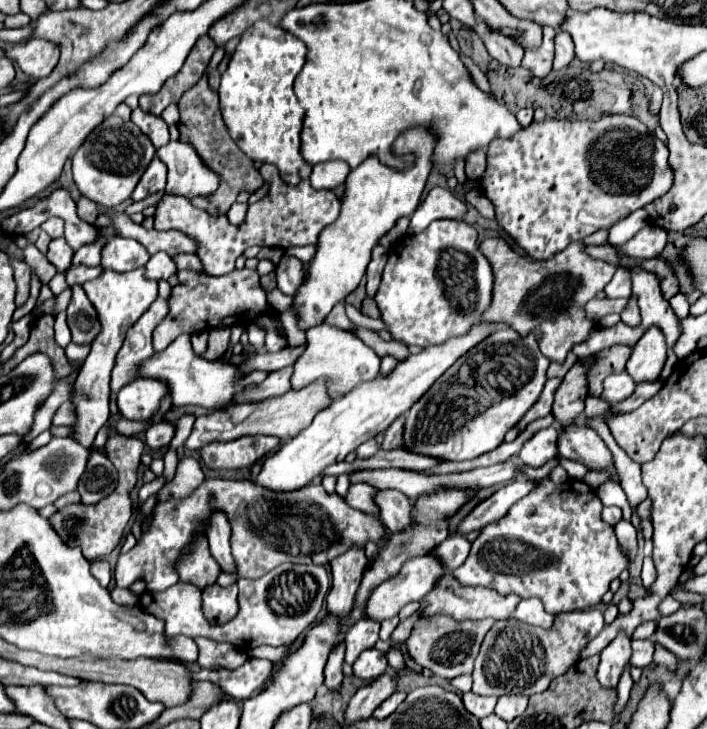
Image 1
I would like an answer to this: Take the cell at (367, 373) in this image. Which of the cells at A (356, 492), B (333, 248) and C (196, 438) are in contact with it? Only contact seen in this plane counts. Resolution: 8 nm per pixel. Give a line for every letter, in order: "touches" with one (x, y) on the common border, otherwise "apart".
A: apart
B: touches (314, 326)
C: touches (314, 382)

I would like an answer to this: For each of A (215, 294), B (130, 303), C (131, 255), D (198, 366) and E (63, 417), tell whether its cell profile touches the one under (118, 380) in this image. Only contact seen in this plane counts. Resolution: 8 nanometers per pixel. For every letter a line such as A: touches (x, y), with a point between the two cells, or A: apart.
A: touches (161, 321)
B: touches (126, 333)
C: apart
D: touches (141, 361)
E: apart

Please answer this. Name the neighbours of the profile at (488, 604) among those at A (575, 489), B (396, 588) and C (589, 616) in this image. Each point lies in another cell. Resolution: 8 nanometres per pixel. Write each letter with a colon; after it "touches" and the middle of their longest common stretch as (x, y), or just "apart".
A: touches (484, 586)
B: touches (433, 585)
C: touches (502, 619)

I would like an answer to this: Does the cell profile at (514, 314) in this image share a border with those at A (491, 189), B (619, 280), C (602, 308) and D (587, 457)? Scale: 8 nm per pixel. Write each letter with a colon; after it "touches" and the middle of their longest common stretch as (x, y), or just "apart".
A: touches (553, 255)
B: touches (610, 280)
C: touches (591, 299)
D: apart

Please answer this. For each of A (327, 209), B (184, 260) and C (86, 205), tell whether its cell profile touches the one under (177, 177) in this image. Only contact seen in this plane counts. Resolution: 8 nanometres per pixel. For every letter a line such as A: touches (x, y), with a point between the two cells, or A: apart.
A: touches (183, 197)
B: apart
C: apart

